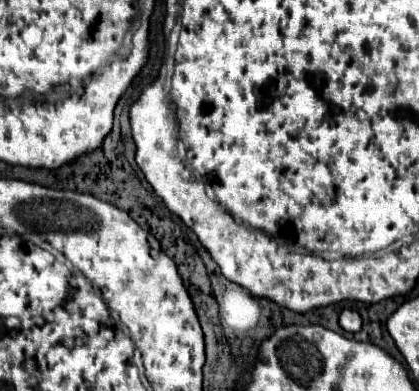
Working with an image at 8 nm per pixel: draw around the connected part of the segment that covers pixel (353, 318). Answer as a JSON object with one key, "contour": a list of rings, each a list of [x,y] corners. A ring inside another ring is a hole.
{"contour":[[[345,309],[339,317],[339,325],[347,331],[347,333],[357,333],[361,329],[361,315],[353,309]]]}

